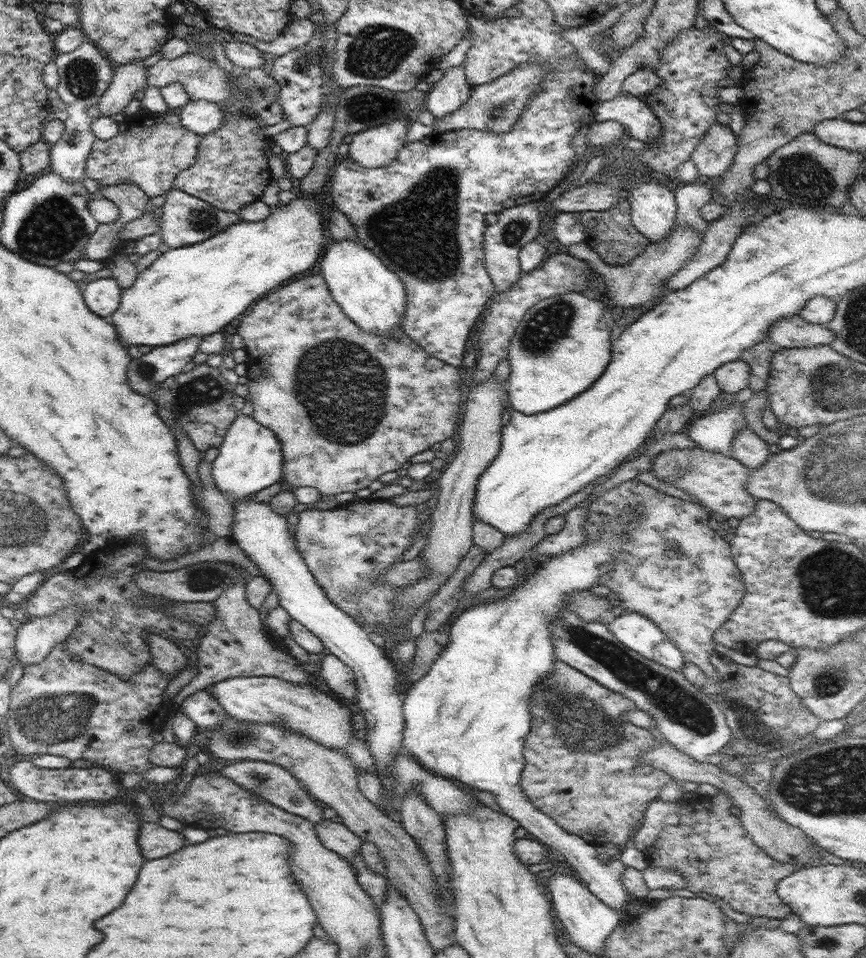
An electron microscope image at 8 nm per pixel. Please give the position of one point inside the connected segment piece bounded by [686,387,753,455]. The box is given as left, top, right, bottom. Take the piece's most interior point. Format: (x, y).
(714, 432)

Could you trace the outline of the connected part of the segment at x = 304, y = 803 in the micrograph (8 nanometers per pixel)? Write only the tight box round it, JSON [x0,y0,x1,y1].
[221,759,324,824]

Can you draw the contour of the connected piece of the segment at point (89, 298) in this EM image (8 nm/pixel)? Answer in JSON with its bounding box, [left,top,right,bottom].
[81,277,123,318]

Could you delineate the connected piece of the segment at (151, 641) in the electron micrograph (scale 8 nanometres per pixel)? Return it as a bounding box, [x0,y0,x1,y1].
[148,634,187,676]

